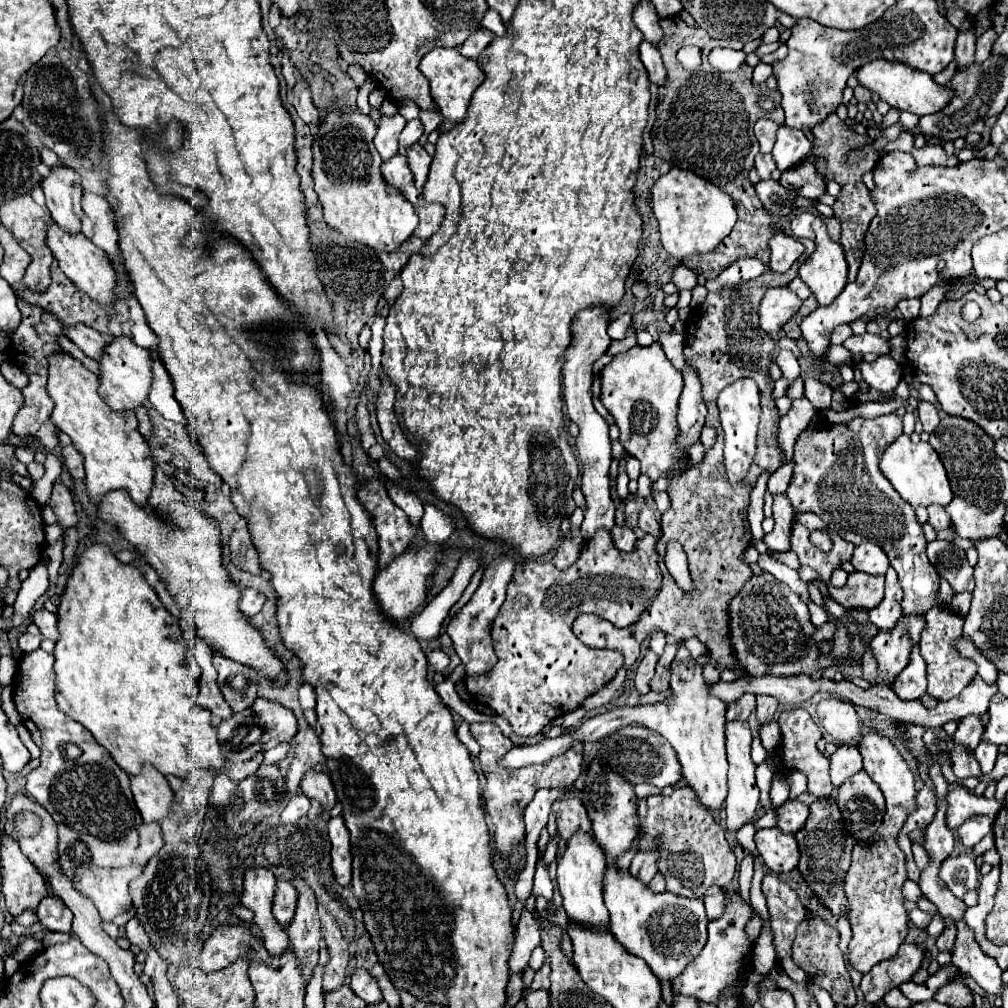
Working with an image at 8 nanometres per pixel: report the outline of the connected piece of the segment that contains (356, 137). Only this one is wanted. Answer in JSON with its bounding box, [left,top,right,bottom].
[313,109,419,253]

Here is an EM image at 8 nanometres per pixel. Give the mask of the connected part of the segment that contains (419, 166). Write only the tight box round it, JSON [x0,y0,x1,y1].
[409,145,431,191]

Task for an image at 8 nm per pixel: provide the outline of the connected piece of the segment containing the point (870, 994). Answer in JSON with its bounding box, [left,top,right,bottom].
[861,943,923,1003]

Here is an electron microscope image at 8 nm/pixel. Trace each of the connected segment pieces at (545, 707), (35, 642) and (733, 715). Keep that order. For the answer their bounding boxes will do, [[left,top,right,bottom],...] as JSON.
[[465,533,661,737],[19,633,43,653],[727,693,755,721]]

